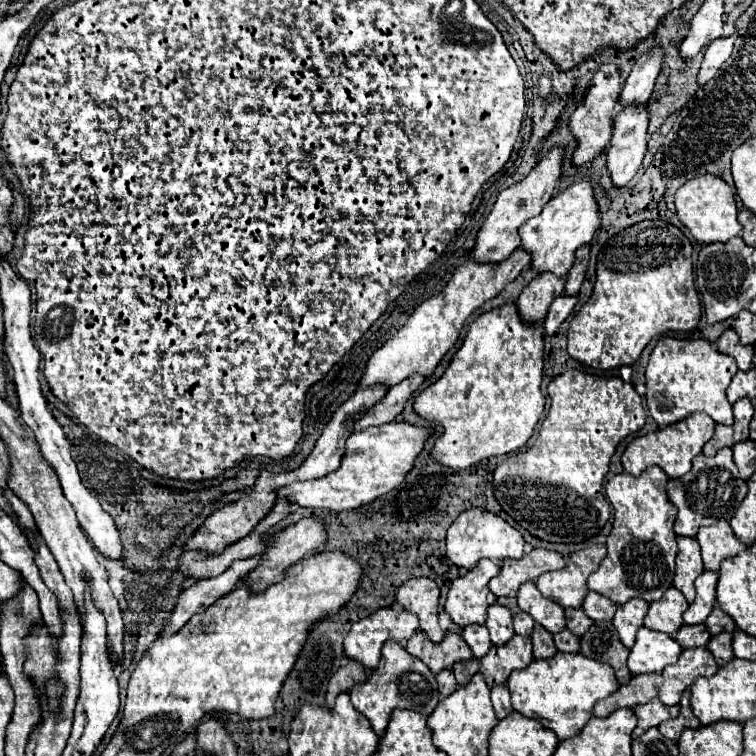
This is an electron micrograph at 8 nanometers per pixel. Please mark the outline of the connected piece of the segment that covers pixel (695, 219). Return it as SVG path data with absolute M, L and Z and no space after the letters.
M712 174L688 180L676 192L676 214L678 214L680 222L690 230L690 234L700 244L728 242L730 238L740 236L740 232L742 232L742 226L736 220L738 208L736 208L736 200L734 200L732 188L722 178L712 176Z

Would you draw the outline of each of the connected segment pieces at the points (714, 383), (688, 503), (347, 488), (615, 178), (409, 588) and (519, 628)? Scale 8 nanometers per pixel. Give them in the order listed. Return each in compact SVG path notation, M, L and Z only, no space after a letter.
M662 338L650 354L646 366L646 404L658 428L688 418L694 412L706 412L716 424L734 424L732 404L726 398L726 388L738 372L736 362L718 352L708 340L676 340Z
M722 448L714 458L706 458L704 454L698 454L692 464L694 464L692 470L682 478L684 502L676 504L678 516L674 522L674 532L678 536L690 536L690 538L694 538L698 528L702 526L712 526L718 520L730 520L748 492L748 486L740 478L738 468L732 460L730 448Z
M390 422L376 428L364 428L360 432L354 432L348 438L344 462L336 472L320 480L298 482L294 486L282 488L278 496L288 496L288 500L306 508L326 508L332 512L352 510L360 508L362 504L370 504L378 496L388 494L404 482L406 474L414 468L414 462L418 454L424 450L424 444L432 436L432 432L434 430L430 428L412 426L408 422Z
M646 104L622 108L614 118L614 132L606 148L608 170L614 186L626 186L638 172L648 144L648 108Z
M430 578L408 580L396 590L396 604L418 616L420 630L434 644L438 644L444 638L444 630L438 624L438 596L440 590L436 582Z
M516 612L514 614L514 632L520 634L520 636L530 636L532 634L532 626L534 626L534 620L532 616L524 614L524 612Z

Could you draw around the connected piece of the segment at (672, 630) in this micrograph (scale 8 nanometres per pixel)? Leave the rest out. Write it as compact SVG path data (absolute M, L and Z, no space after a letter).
M670 588L668 592L664 592L664 598L660 602L652 602L650 610L644 618L644 626L648 630L656 630L656 632L664 632L668 636L674 636L682 622L682 614L688 608L688 602L684 598L684 594L676 588Z

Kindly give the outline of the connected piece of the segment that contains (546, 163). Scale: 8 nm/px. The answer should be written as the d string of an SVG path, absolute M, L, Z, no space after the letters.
M552 146L548 150L548 154L530 170L530 174L522 182L500 192L492 212L488 214L488 218L484 220L484 224L478 232L476 246L474 246L474 260L476 262L502 262L520 246L518 228L526 220L536 216L542 210L542 206L552 198L552 192L554 192L554 188L560 180L560 174L562 174L564 150L566 150L566 146Z

